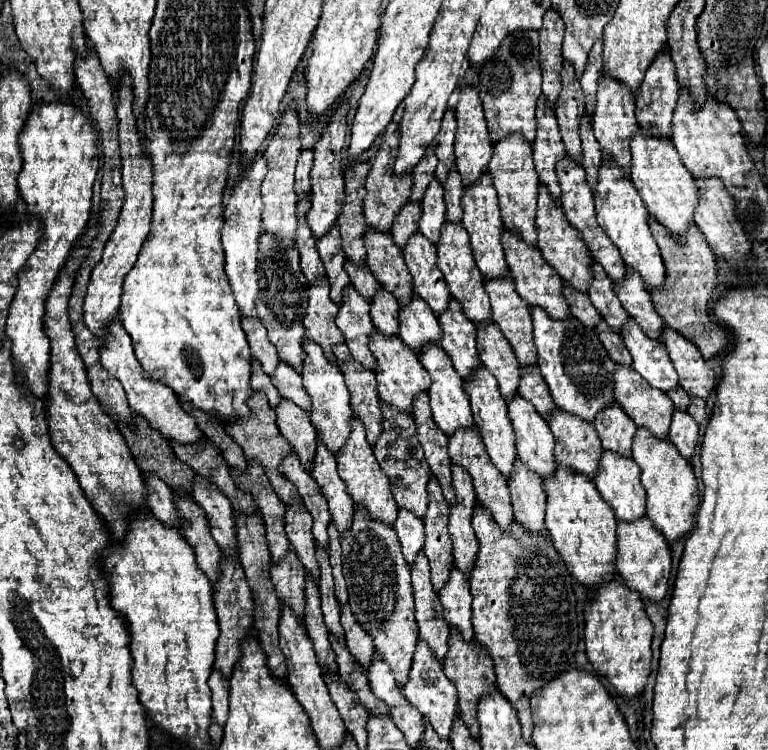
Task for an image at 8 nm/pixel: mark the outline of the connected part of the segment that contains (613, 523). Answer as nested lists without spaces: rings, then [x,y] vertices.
[[[558,468],[552,478],[544,480],[544,492],[548,496],[546,528],[572,576],[588,588],[612,580],[616,572],[618,520],[614,510],[602,500],[594,482],[576,472],[568,472],[568,468]]]

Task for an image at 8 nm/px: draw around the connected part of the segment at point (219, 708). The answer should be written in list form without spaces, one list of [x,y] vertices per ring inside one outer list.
[[[212,672],[208,678],[208,684],[212,688],[212,716],[214,720],[224,728],[226,720],[228,720],[228,678],[224,678],[220,672]]]

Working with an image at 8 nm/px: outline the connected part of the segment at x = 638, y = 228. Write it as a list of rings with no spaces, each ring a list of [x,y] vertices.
[[[604,160],[600,166],[600,178],[598,178],[594,198],[596,198],[598,224],[604,228],[606,236],[612,240],[612,244],[620,250],[624,264],[630,266],[632,270],[636,270],[648,288],[660,288],[666,280],[666,268],[664,268],[658,244],[654,242],[654,238],[650,234],[648,212],[644,208],[644,202],[640,200],[630,178],[626,178],[616,164],[610,164]]]

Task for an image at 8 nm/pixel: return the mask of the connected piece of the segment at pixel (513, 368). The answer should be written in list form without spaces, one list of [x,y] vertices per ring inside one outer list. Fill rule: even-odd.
[[[496,324],[478,328],[478,352],[486,370],[498,380],[504,400],[512,400],[518,394],[520,364],[518,358]]]

